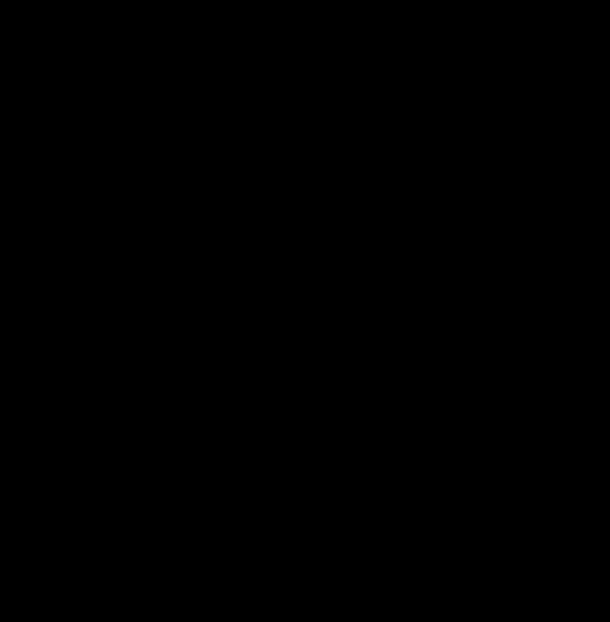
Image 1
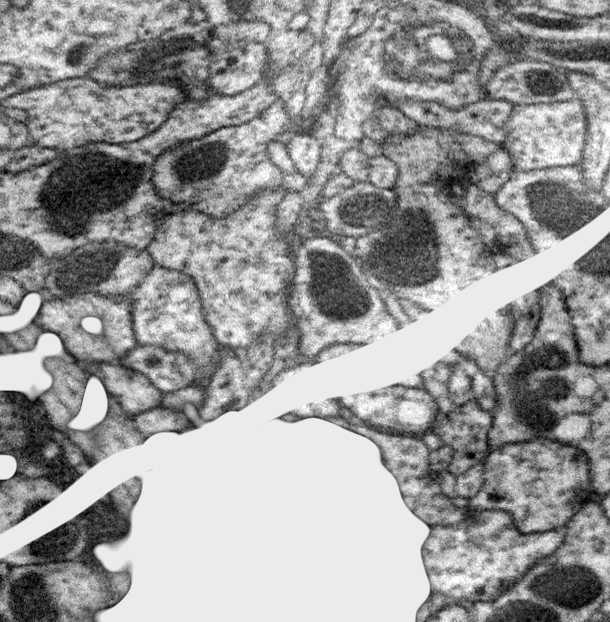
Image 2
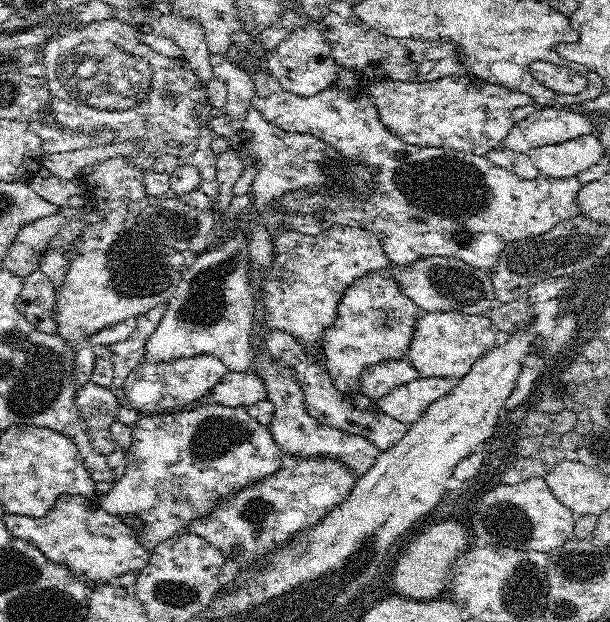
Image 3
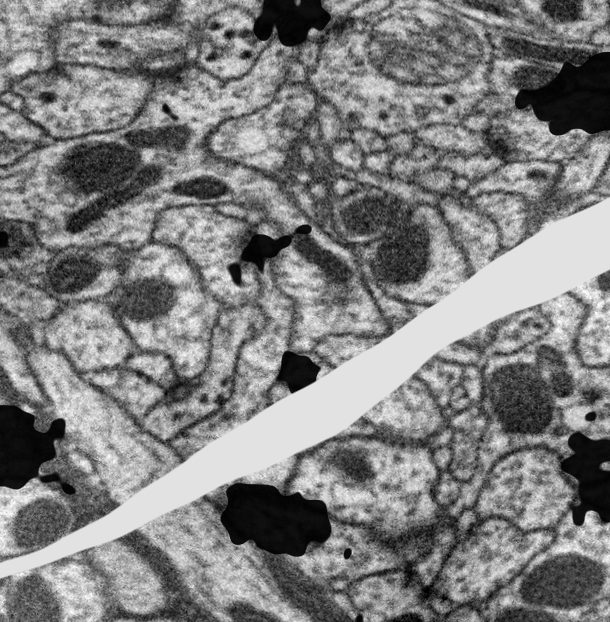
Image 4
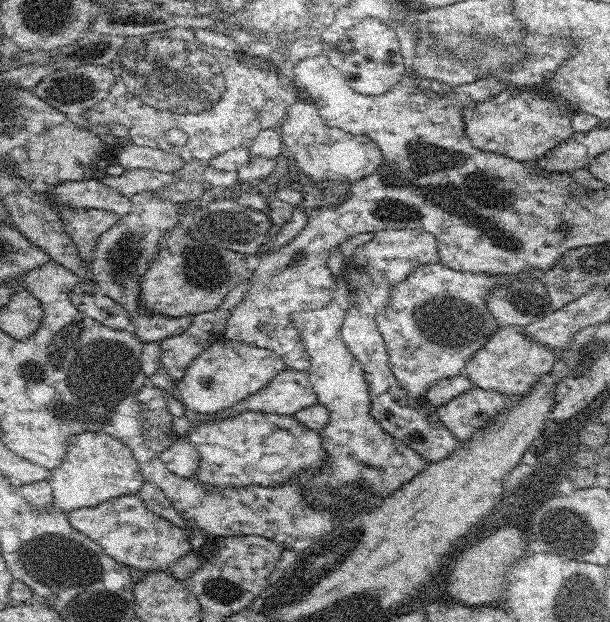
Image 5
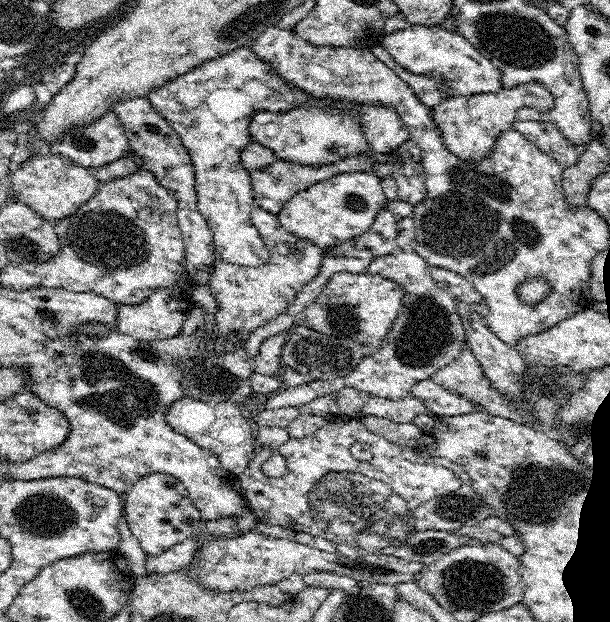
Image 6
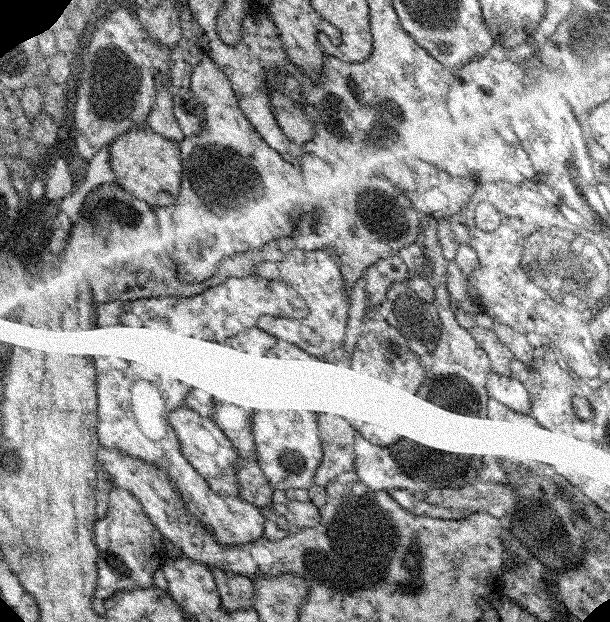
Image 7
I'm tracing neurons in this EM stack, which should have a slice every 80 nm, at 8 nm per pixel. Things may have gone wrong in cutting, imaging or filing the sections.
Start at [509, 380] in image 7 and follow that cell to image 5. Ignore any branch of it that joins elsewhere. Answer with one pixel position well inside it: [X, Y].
[91, 194]

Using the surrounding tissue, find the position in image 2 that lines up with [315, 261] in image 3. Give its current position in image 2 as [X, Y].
[222, 246]

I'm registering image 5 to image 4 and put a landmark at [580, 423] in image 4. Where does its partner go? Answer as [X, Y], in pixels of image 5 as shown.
[40, 402]

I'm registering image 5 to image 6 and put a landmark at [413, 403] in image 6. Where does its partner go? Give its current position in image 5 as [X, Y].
[128, 189]

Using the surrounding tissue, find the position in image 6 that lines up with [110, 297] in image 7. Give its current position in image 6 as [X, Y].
[151, 104]

